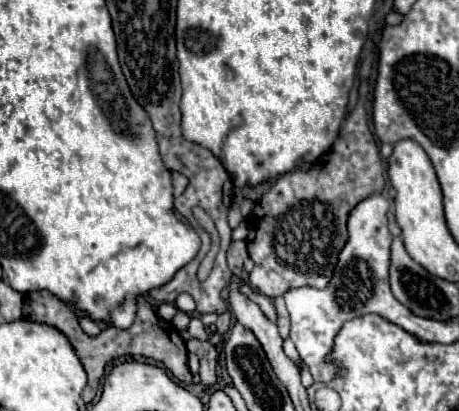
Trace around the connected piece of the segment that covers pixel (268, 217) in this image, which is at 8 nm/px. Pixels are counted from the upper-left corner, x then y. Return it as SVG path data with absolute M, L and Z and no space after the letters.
M360 97L358 105L352 109L350 117L348 117L346 123L342 125L342 129L340 129L340 133L338 133L338 139L334 141L334 145L330 147L330 151L326 151L326 153L314 163L312 171L308 171L308 173L304 173L304 171L292 171L292 173L286 173L286 175L278 177L278 181L270 187L270 191L264 193L264 195L258 199L254 211L252 211L250 219L248 219L248 231L250 231L250 233L248 233L246 243L248 243L248 253L250 253L250 257L252 257L254 265L256 265L254 271L250 273L250 285L256 287L260 293L264 293L264 295L268 295L268 297L278 297L278 295L282 295L282 293L284 293L286 289L290 289L290 287L304 287L304 285L316 287L316 289L326 287L328 281L330 281L330 277L332 277L334 265L336 265L336 261L338 261L338 249L342 249L342 245L346 243L346 213L350 213L350 209L352 209L358 201L362 201L362 197L368 197L370 193L380 193L380 191L384 189L382 161L380 161L378 147L376 147L374 137L372 137L370 127L368 127L368 113L366 113L366 105L364 105L364 103L366 103L366 97Z

